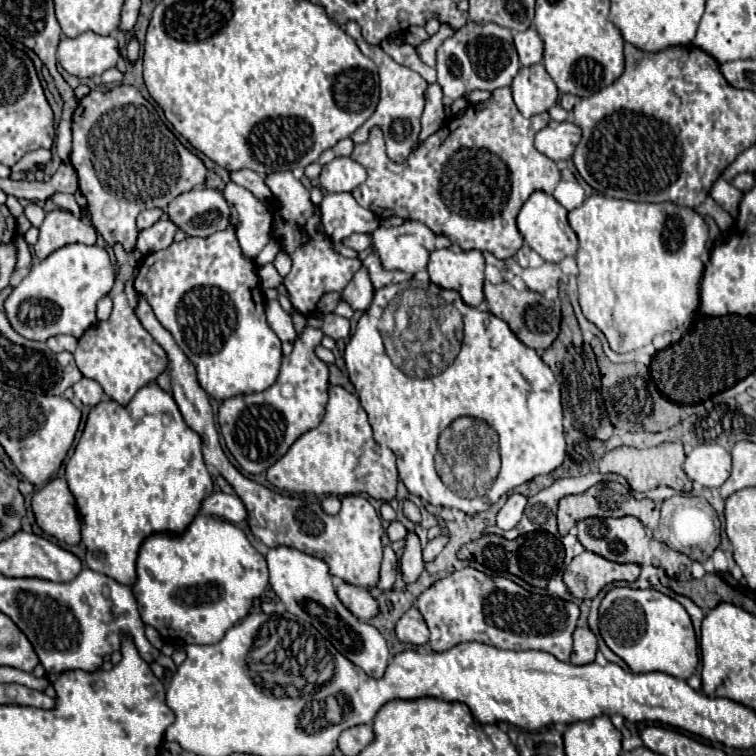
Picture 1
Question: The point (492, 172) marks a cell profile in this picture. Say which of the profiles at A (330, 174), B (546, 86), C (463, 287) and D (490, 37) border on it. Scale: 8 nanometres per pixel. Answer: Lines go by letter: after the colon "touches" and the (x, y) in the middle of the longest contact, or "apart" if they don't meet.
A: touches (365, 171)
B: touches (519, 110)
C: touches (475, 249)
D: touches (500, 87)

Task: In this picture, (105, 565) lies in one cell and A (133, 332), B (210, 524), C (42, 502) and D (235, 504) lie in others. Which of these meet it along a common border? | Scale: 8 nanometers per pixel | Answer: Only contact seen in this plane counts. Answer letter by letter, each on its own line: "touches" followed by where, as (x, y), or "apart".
A: touches (133, 394)
B: touches (153, 533)
C: touches (76, 507)
D: touches (204, 499)

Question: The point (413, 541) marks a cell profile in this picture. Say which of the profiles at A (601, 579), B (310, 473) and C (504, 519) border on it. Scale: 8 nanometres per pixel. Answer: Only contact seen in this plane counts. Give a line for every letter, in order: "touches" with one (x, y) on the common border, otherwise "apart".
A: apart
B: apart
C: apart

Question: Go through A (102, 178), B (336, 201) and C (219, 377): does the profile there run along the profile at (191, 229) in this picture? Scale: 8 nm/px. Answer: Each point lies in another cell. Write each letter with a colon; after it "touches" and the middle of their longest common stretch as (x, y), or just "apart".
A: touches (182, 193)
B: apart
C: touches (209, 235)

